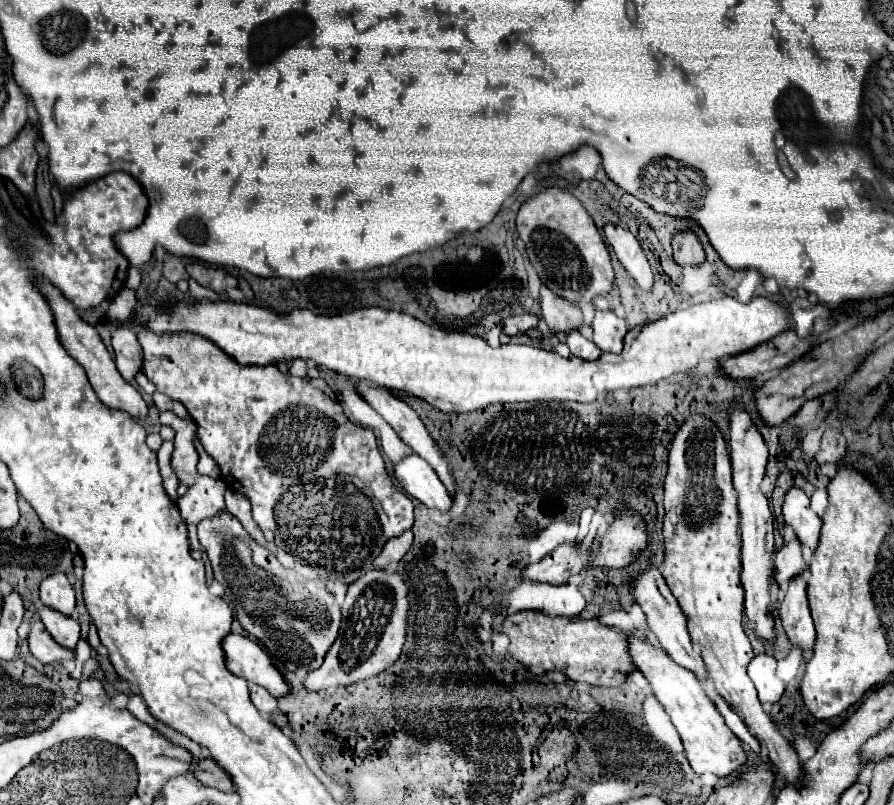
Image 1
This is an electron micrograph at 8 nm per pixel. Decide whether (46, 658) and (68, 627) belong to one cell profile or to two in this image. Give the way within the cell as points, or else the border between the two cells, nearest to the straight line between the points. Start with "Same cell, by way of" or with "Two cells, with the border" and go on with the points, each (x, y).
Two cells, with the border (40, 619), (45, 625), (47, 632), (51, 635), (51, 638), (60, 647), (66, 648), (68, 651), (74, 650)

